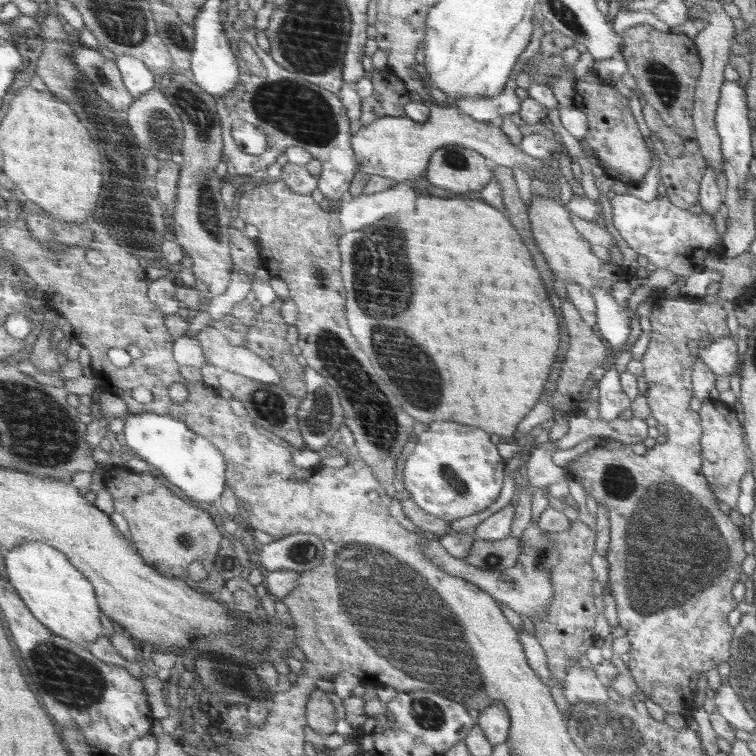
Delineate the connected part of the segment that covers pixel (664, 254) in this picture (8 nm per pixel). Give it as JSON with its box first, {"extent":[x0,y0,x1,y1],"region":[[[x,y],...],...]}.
{"extent":[611,194,724,278],"region":[[[616,194],[611,200],[613,208],[613,223],[620,236],[626,241],[626,244],[638,254],[646,256],[650,263],[657,269],[666,268],[671,270],[676,276],[687,278],[695,272],[702,272],[706,269],[706,260],[710,257],[720,257],[724,254],[724,246],[720,244],[720,238],[716,233],[715,224],[712,215],[705,212],[700,215],[694,215],[690,209],[678,208],[673,205],[668,197],[658,197],[652,202],[644,202],[630,196],[630,194]]]}

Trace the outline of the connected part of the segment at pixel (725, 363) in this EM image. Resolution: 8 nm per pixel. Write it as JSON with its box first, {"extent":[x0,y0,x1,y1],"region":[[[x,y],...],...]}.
{"extent":[699,337,737,376],"region":[[[733,337],[712,341],[710,346],[699,345],[702,361],[717,375],[730,376],[737,363],[737,340]]]}

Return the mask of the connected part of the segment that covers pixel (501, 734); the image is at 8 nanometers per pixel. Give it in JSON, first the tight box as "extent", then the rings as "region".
{"extent":[477,702,511,746],"region":[[[495,702],[493,706],[481,711],[477,725],[485,732],[484,736],[488,742],[496,746],[506,740],[508,728],[511,725],[510,719],[508,718],[508,707],[501,702]]]}

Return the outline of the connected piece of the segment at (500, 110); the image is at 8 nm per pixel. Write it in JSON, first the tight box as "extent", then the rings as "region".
{"extent":[452,39,540,122],"region":[[[540,39],[530,45],[530,50],[526,54],[522,54],[522,58],[518,60],[518,64],[514,66],[508,80],[504,86],[502,93],[493,97],[487,98],[461,98],[457,104],[452,106],[458,107],[461,111],[465,111],[473,119],[478,122],[495,122],[508,117],[513,112],[520,110],[521,100],[516,97],[514,89],[517,86],[515,77],[522,73],[524,64],[528,62],[534,54],[537,54],[540,49]]]}

